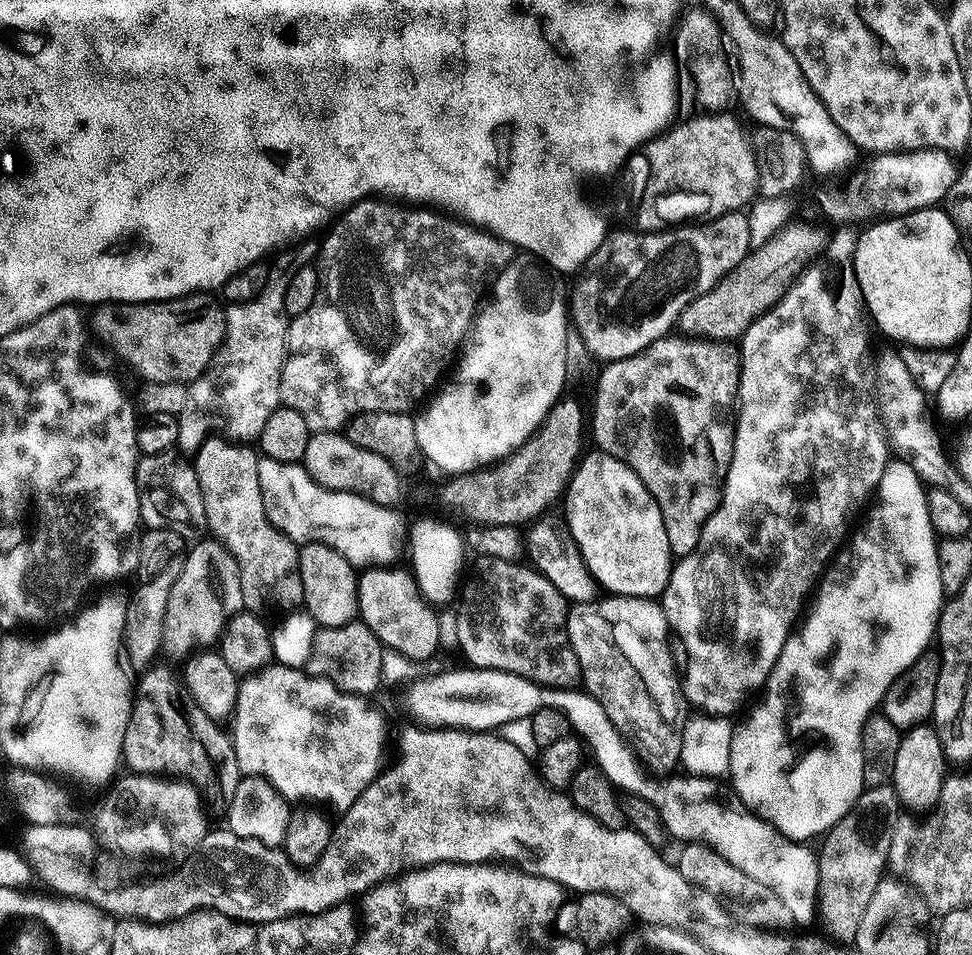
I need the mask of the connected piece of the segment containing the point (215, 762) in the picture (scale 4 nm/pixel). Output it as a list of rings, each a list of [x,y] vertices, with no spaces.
[[[153,663],[138,678],[124,735],[123,763],[128,763],[136,774],[173,774],[185,778],[200,789],[201,797],[209,805],[228,805],[242,775],[229,733],[225,729],[223,732],[221,725],[194,702],[177,673],[175,676],[166,665]]]

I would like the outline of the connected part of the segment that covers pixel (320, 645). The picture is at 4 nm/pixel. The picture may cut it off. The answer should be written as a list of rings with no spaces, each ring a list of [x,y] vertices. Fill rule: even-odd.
[[[353,622],[346,626],[320,628],[310,650],[306,671],[309,676],[319,676],[322,680],[328,680],[342,692],[368,698],[376,687],[381,687],[380,675],[385,651],[379,638],[364,623]]]

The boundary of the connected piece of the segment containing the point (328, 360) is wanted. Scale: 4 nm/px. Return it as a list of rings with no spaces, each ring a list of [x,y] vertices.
[[[392,198],[358,200],[355,204],[343,209],[342,215],[328,230],[328,237],[324,241],[322,239],[319,241],[318,255],[314,261],[314,267],[320,279],[318,294],[314,294],[314,302],[310,310],[306,310],[306,314],[298,314],[288,321],[288,353],[284,357],[280,375],[281,405],[290,410],[298,410],[298,414],[302,414],[302,418],[306,421],[309,433],[334,432],[343,429],[352,417],[363,412],[412,410],[412,407],[424,395],[427,397],[441,383],[440,375],[446,370],[448,372],[450,365],[457,359],[482,303],[486,285],[499,276],[514,260],[512,245],[499,240],[494,233],[486,232],[483,228],[469,224],[467,220],[457,218],[447,211],[437,210],[432,206],[409,206],[407,203],[397,202]]]

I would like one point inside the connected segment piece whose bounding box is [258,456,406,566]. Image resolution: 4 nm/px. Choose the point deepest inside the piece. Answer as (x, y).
(366, 534)

